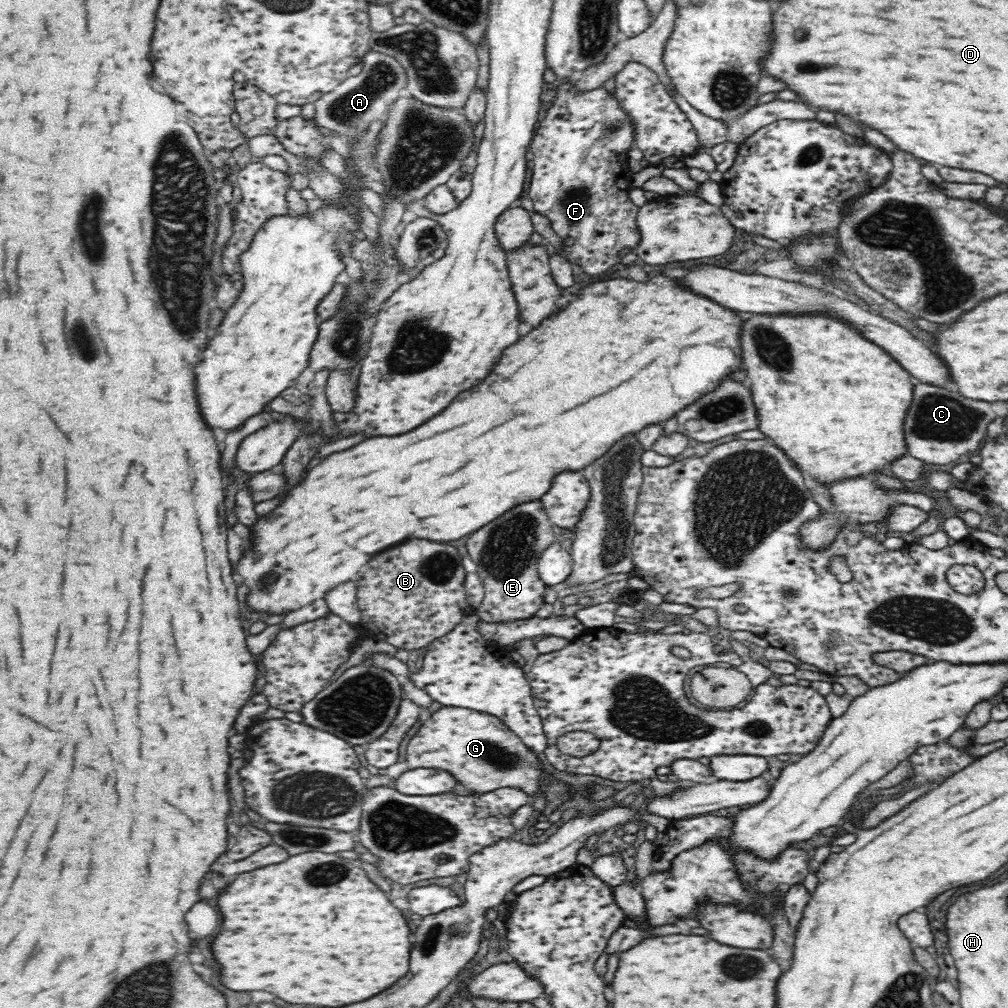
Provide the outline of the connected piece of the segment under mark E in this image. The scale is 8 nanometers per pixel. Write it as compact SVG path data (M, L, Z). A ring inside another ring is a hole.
M540 499L518 504L496 522L470 534L465 545L484 585L479 619L487 623L509 623L534 617L544 604L546 587L537 572L542 552L555 543L553 524Z

